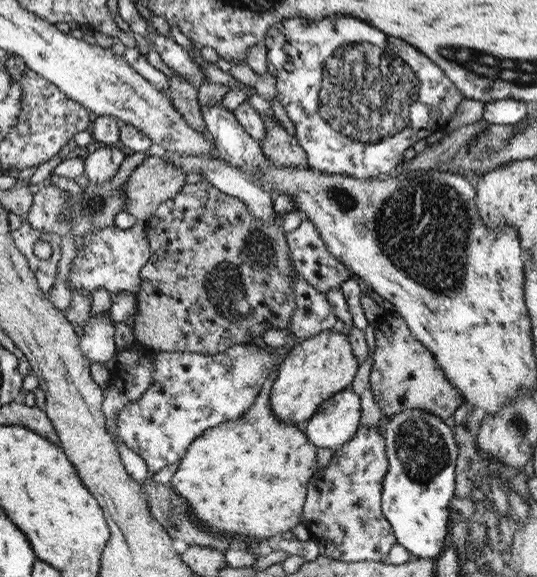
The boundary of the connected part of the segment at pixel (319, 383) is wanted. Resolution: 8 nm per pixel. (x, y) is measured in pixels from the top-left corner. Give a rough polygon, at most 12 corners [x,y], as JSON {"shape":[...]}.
{"shape":[[331,328],[297,342],[277,367],[269,407],[302,427],[349,388],[359,367]]}

